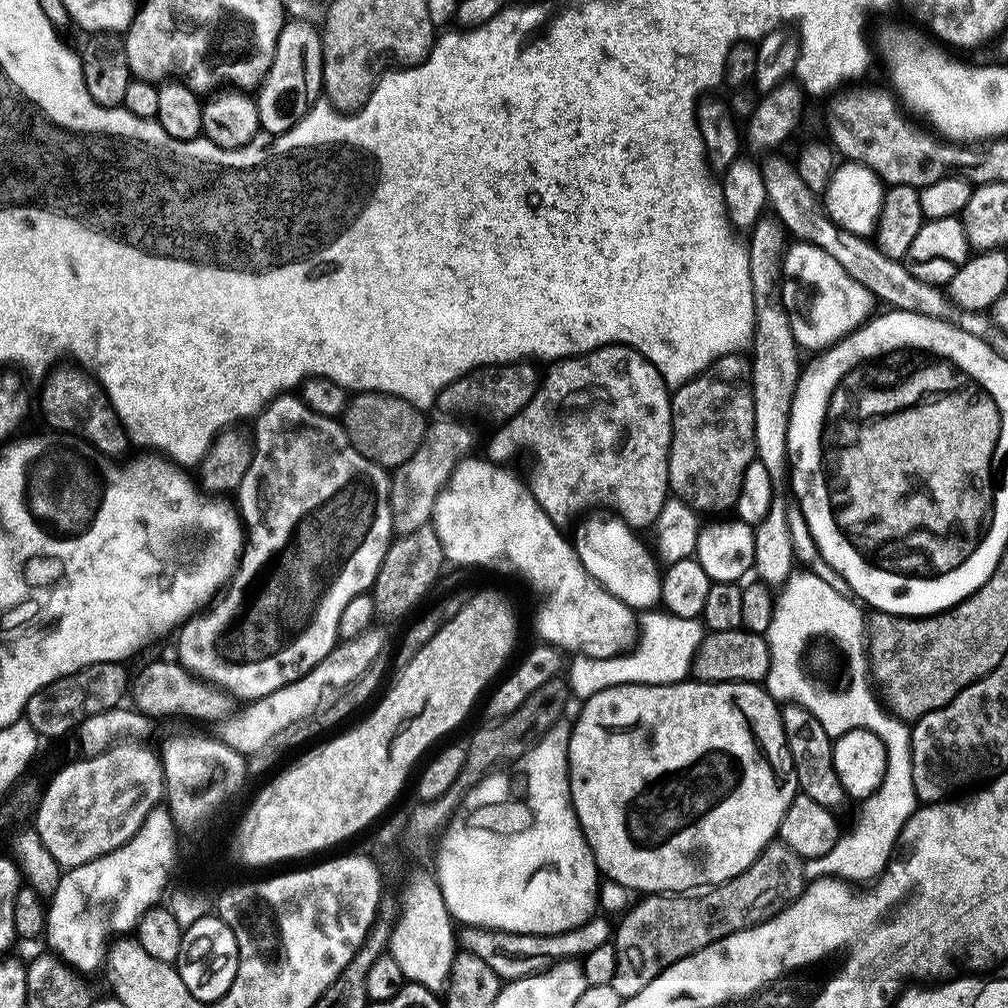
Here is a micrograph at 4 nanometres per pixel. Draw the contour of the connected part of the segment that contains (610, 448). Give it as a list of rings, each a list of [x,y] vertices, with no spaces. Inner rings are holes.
[[[607,344],[604,348],[596,348],[593,352],[585,352],[582,356],[567,356],[562,362],[556,362],[551,365],[552,368],[547,373],[543,373],[540,390],[534,394],[534,398],[530,398],[528,405],[521,410],[518,415],[513,416],[500,429],[496,437],[488,444],[487,459],[497,466],[507,465],[508,459],[511,458],[512,452],[516,452],[519,448],[530,448],[532,456],[536,459],[536,469],[532,472],[532,480],[530,479],[530,491],[536,497],[536,501],[540,504],[540,509],[547,514],[551,520],[557,522],[568,520],[575,514],[576,510],[588,507],[590,504],[605,504],[605,509],[617,513],[620,508],[620,500],[616,496],[616,472],[632,472],[632,444],[656,444],[656,408],[660,408],[660,404],[656,404],[656,396],[667,396],[670,394],[669,385],[658,374],[658,370],[653,364],[645,363],[644,369],[640,372],[641,361],[638,354],[633,348],[626,348],[620,344]]]

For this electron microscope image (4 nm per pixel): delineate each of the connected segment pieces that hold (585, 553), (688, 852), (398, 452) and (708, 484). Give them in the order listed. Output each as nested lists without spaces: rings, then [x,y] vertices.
[[[616,514],[604,515],[608,516],[588,516],[577,526],[576,540],[574,538],[576,556],[582,562],[582,566],[607,592],[614,594],[629,608],[633,610],[655,609],[660,604],[660,578],[662,572],[659,567],[656,569],[657,561],[654,559],[653,553],[651,551],[648,553],[647,546],[636,537],[639,535],[628,527],[620,516]]]
[[[689,678],[678,684],[619,684],[594,694],[588,700],[583,701],[581,708],[584,709],[581,710],[576,724],[571,725],[572,737],[568,739],[568,780],[572,791],[572,809],[576,811],[580,831],[584,833],[584,840],[590,846],[599,875],[604,880],[618,882],[633,893],[640,892],[636,894],[688,894],[693,890],[707,890],[715,885],[725,884],[730,878],[742,874],[742,870],[749,868],[758,858],[760,851],[777,839],[782,818],[792,799],[798,795],[798,785],[794,762],[790,758],[790,750],[786,746],[786,734],[782,730],[781,705],[768,693],[767,687],[760,684],[706,684],[695,678]]]
[[[362,392],[349,399],[342,423],[344,433],[358,454],[370,458],[370,462],[385,470],[395,470],[416,453],[418,446],[422,446],[426,431],[424,416],[421,409],[415,408],[400,396],[391,396],[388,392]]]
[[[733,354],[718,358],[710,365],[706,372],[701,372],[692,380],[687,380],[685,384],[679,385],[671,393],[672,406],[672,437],[670,438],[669,456],[668,456],[668,486],[671,495],[677,500],[683,500],[697,514],[703,512],[716,512],[712,514],[724,514],[724,512],[733,507],[736,498],[740,493],[742,478],[746,474],[746,466],[750,466],[756,459],[756,439],[754,438],[754,422],[755,422],[755,398],[752,394],[752,386],[750,377],[752,375],[752,365],[749,357],[744,354]]]

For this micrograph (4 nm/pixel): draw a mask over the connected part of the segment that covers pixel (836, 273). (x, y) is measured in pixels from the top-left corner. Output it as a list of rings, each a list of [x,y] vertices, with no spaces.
[[[792,242],[787,245],[792,256],[800,256],[804,264],[800,264],[800,275],[804,275],[803,285],[812,287],[812,308],[805,310],[802,318],[791,321],[793,336],[801,349],[809,348],[812,354],[831,348],[851,332],[856,331],[873,315],[874,297],[866,286],[854,282],[834,258],[830,258],[822,250],[818,250],[813,244]]]

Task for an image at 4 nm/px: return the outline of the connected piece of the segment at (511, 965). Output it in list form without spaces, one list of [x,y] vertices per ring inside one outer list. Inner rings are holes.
[[[600,914],[593,915],[582,926],[574,930],[559,932],[553,936],[535,936],[534,934],[522,934],[521,932],[497,932],[474,928],[471,926],[463,929],[458,936],[463,951],[473,952],[494,974],[500,976],[501,981],[507,982],[533,976],[535,972],[544,972],[553,964],[559,964],[562,960],[576,960],[590,954],[590,950],[598,950],[598,946],[609,943],[614,936],[614,928],[610,923],[603,920]]]

